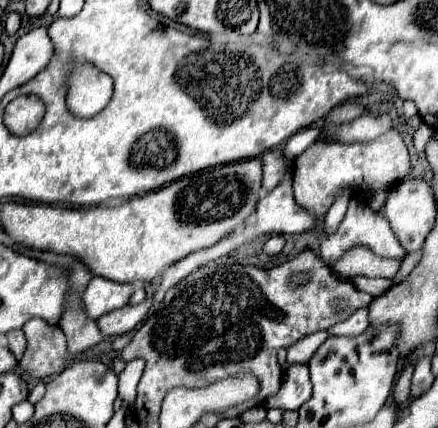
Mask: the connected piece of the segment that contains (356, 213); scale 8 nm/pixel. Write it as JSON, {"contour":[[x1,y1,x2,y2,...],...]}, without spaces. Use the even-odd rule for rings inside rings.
{"contour":[[351,198,349,210,347,210,343,222,339,224,337,232,333,232,333,234,321,232,319,240,321,240,321,260,327,266,333,266,353,246,365,246,365,248,373,250,377,256,383,256,383,258,397,258,397,260,401,260,405,256,405,250,399,246,395,234,389,228,389,222,385,222,383,216,375,214,361,198]]}

